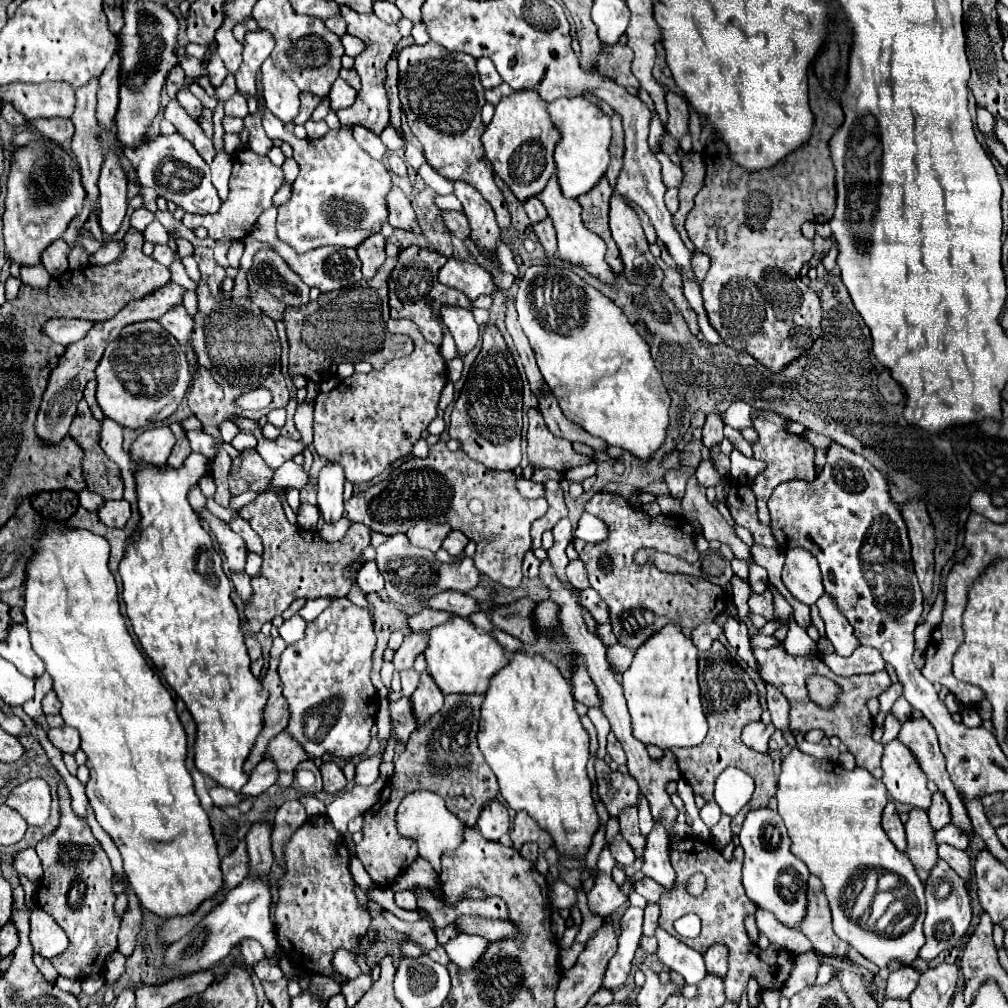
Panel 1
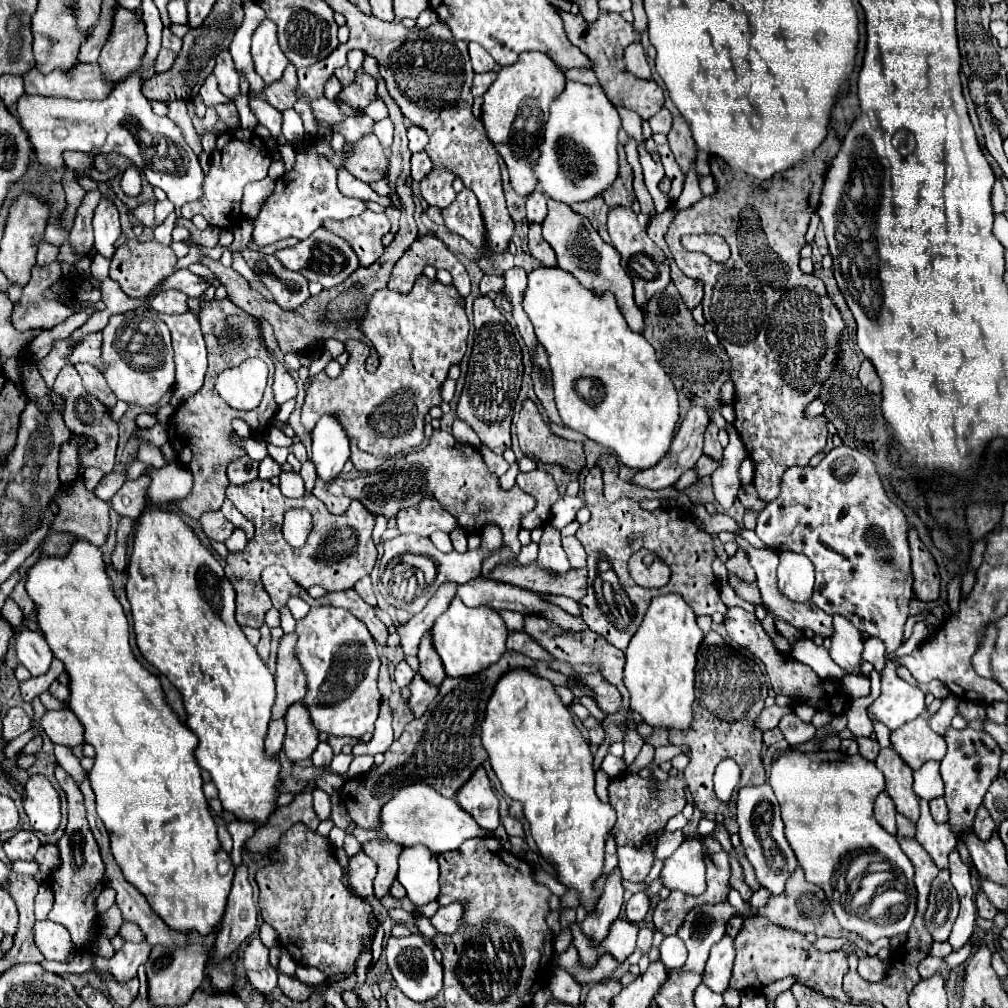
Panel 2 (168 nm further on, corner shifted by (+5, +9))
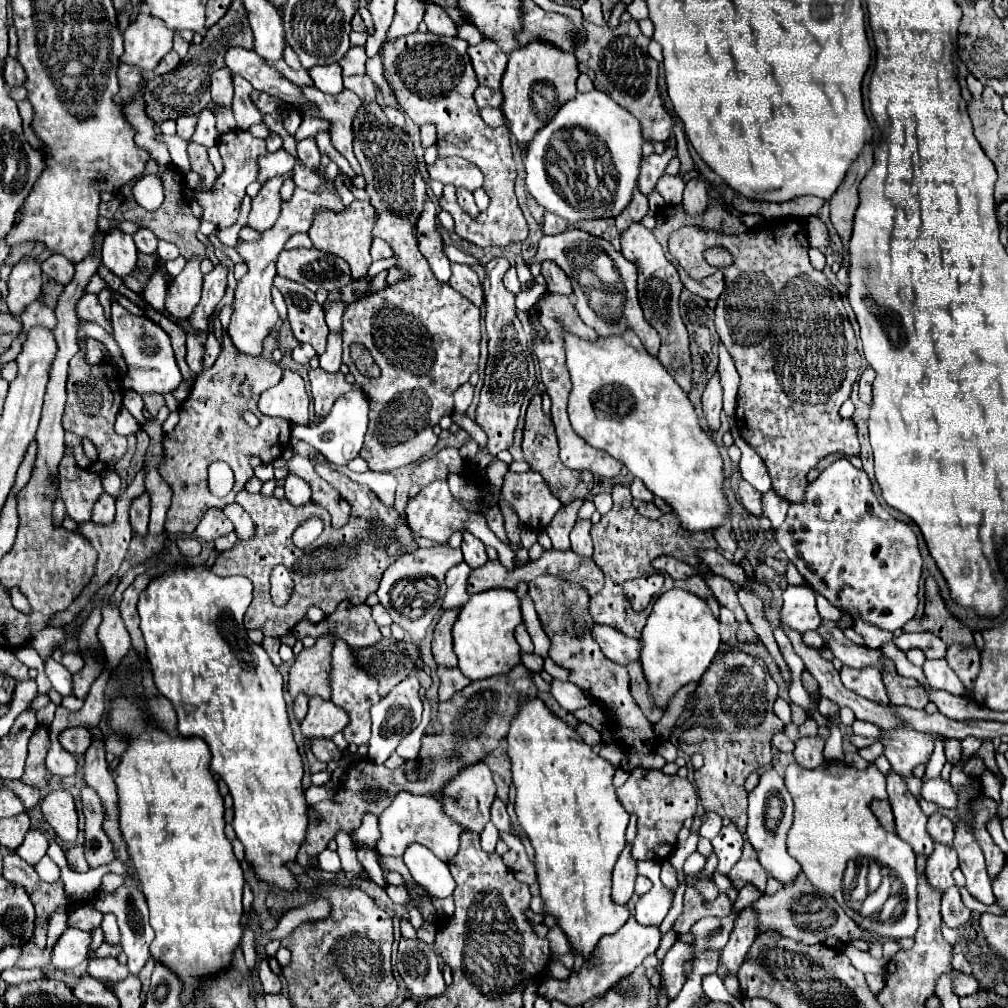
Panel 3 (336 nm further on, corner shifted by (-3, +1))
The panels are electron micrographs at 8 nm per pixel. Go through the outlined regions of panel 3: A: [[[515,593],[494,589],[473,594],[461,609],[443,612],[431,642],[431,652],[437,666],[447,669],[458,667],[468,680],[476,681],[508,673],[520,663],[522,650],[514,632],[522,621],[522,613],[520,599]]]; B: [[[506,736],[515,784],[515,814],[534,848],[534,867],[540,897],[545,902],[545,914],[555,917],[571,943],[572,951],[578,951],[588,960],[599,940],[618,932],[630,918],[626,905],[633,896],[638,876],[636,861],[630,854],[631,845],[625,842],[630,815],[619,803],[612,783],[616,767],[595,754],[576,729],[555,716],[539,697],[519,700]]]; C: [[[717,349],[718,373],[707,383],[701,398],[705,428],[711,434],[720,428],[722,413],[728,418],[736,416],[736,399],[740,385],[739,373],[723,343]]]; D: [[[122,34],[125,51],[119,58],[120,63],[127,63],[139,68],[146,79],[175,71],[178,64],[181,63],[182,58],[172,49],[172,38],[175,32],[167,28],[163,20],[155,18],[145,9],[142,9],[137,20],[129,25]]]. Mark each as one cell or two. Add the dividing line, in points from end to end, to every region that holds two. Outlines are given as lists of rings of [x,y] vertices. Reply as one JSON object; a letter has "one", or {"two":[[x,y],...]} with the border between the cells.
{"A":{"two":[[459,609],[451,628],[452,650],[456,656],[458,666]]},"B":{"two":[[626,844],[615,860],[611,874],[611,900],[618,906],[626,906]]},"C":{"two":[[718,374],[721,387],[722,412]]},"D":{"two":[[172,49],[158,62],[153,71],[154,75]]}}

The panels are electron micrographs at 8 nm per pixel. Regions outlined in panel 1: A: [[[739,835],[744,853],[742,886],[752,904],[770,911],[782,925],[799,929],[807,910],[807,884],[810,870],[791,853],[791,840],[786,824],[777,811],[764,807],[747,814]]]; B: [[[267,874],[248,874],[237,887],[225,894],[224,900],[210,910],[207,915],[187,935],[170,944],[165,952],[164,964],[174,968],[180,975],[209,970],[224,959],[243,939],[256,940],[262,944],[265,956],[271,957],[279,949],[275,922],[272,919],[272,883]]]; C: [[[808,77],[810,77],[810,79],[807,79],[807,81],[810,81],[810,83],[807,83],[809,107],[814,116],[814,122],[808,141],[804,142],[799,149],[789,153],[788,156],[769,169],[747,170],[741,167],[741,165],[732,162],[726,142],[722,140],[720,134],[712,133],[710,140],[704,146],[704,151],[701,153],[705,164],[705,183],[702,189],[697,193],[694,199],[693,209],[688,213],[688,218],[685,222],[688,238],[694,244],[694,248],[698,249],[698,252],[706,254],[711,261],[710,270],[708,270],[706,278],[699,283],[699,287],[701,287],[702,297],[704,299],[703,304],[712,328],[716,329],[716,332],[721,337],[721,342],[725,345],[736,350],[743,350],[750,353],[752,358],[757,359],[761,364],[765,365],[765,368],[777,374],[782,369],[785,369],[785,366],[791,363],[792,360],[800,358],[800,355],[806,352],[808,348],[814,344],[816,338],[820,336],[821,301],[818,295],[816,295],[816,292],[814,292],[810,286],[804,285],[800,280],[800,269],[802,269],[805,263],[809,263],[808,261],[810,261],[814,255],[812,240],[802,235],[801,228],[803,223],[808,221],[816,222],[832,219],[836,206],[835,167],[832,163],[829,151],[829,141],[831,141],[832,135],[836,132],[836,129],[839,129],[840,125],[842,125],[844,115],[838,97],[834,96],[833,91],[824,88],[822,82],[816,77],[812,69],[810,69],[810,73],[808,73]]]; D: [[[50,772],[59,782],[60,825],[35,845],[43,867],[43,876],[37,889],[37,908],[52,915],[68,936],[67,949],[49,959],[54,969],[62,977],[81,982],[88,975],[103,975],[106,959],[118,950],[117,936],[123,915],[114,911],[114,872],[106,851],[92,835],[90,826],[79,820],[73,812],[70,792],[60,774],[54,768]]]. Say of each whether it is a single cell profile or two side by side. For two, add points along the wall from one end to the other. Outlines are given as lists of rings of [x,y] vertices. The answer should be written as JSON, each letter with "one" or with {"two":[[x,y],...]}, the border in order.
{"A":"one","B":"one","C":"one","D":"one"}

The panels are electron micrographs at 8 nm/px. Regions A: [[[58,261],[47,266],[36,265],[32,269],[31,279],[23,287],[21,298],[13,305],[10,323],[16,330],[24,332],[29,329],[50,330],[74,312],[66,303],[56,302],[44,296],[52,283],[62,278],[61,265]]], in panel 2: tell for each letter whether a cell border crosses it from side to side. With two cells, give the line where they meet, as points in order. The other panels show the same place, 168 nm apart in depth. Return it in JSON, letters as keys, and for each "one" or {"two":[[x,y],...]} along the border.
{"A":"one"}

